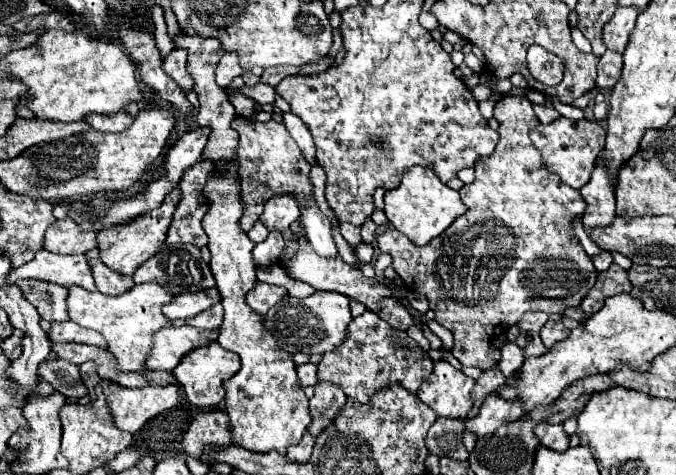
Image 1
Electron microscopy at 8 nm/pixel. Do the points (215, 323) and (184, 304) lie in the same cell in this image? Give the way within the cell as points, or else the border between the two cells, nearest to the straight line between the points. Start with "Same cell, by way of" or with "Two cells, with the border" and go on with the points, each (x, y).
Two cells, with the border (186, 320), (210, 309), (213, 305), (220, 304)

